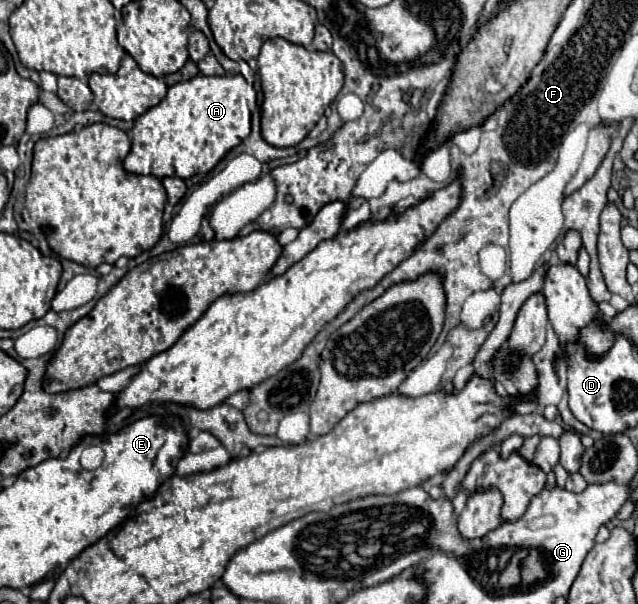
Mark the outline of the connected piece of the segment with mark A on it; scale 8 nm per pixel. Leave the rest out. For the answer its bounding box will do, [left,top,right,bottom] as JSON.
[123,74,258,178]

